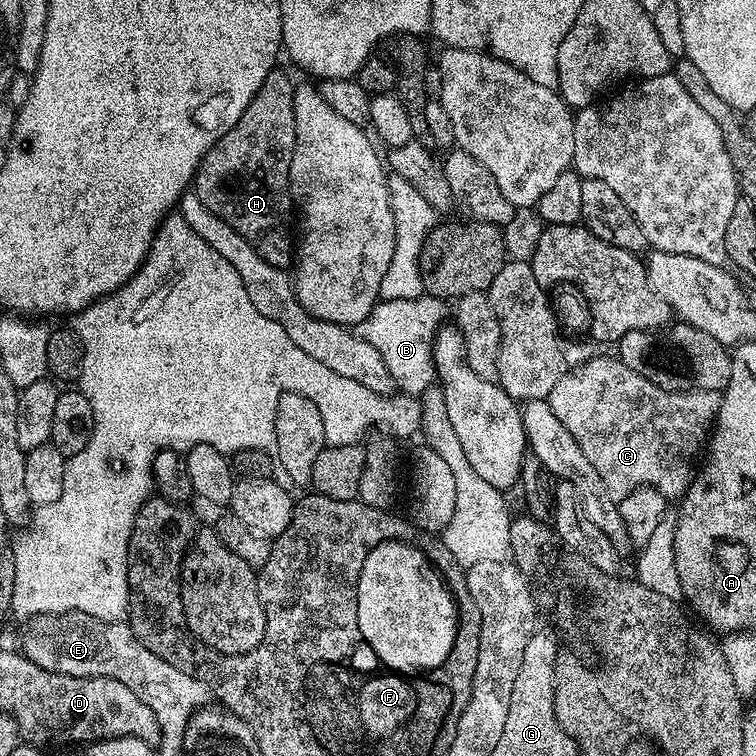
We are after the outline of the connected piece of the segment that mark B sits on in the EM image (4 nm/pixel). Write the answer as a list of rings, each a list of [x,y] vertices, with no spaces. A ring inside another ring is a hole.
[[[425,294],[418,299],[383,300],[379,301],[372,308],[370,315],[356,324],[352,331],[378,350],[393,385],[401,393],[420,396],[435,381],[432,342],[437,329],[449,314],[449,303],[443,297]]]

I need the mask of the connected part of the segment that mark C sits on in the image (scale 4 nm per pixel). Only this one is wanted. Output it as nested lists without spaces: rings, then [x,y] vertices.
[[[600,354],[573,367],[546,397],[550,410],[554,410],[558,422],[562,422],[562,426],[566,426],[566,430],[574,436],[574,442],[578,442],[582,454],[586,454],[590,466],[598,470],[598,478],[602,478],[604,491],[613,498],[625,496],[639,488],[653,488],[666,498],[683,497],[694,475],[694,468],[688,465],[688,460],[701,455],[702,445],[709,439],[715,425],[720,398],[720,392],[710,390],[689,388],[671,392],[659,388],[657,384],[638,374],[638,370],[626,367],[615,355]]]

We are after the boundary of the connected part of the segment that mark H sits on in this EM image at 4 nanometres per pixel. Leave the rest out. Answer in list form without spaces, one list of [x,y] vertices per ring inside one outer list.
[[[273,70],[266,78],[266,82],[262,82],[262,86],[258,86],[258,94],[254,94],[250,106],[246,106],[246,110],[242,110],[242,118],[238,118],[238,122],[234,122],[234,126],[230,130],[226,130],[226,134],[222,134],[222,138],[218,138],[216,145],[202,158],[202,162],[196,171],[194,191],[196,197],[206,206],[206,210],[210,210],[218,218],[222,218],[235,232],[242,234],[242,238],[246,238],[246,242],[250,242],[252,249],[266,262],[270,262],[270,266],[288,270],[291,269],[294,264],[294,236],[292,240],[294,201],[288,175],[290,174],[290,166],[292,165],[292,155],[296,149],[296,123],[294,122],[294,94],[296,90],[294,87],[294,80],[291,80],[286,73],[280,71],[281,70]]]

